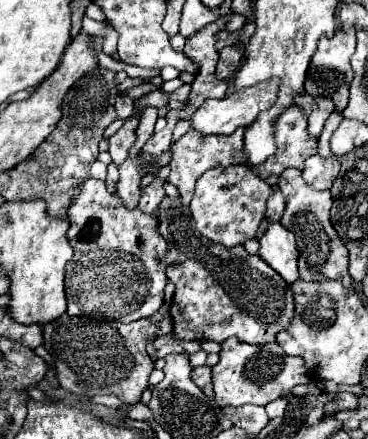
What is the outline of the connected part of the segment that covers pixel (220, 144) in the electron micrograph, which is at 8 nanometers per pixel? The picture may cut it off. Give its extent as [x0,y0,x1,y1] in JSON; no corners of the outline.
[167,128,247,206]

